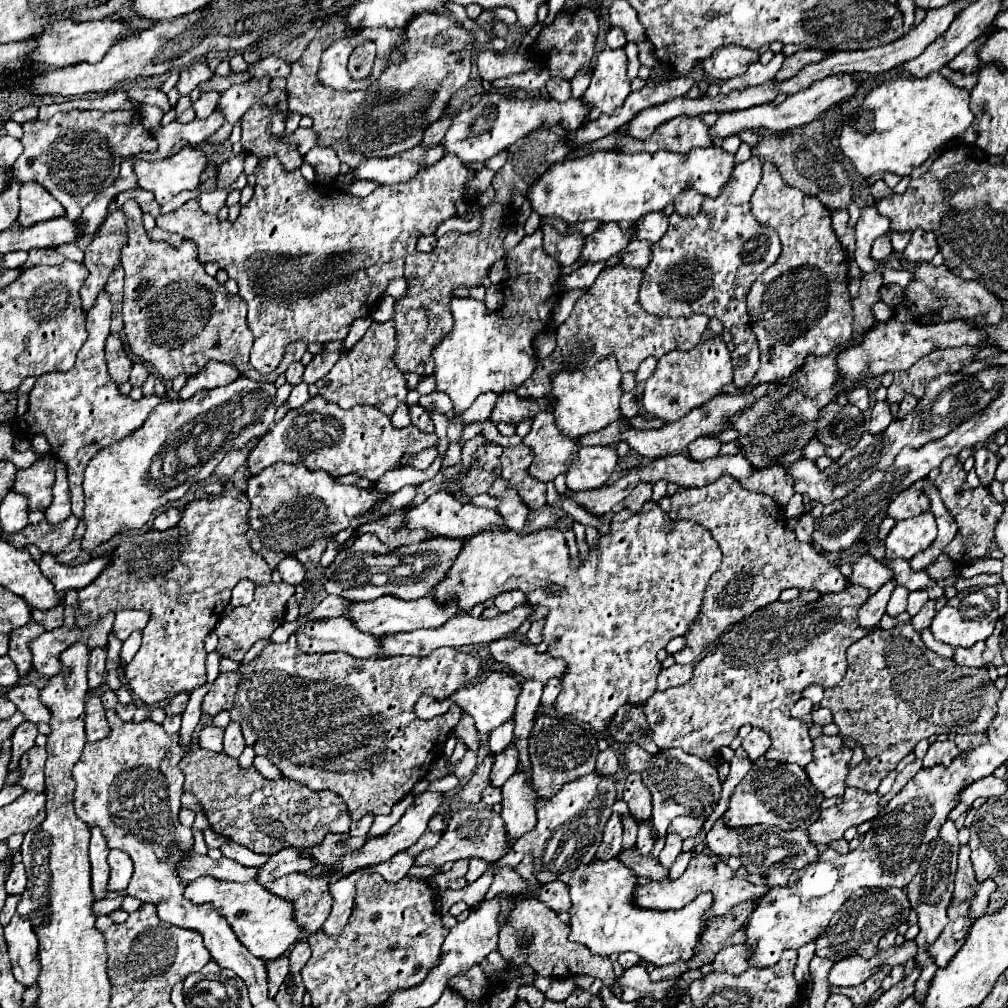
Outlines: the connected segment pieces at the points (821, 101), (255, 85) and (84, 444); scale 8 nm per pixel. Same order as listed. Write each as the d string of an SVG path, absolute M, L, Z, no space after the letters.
M833 75L833 77L825 77L823 81L813 83L813 87L807 87L803 91L797 91L795 95L789 95L781 105L757 105L751 109L743 109L743 111L731 111L731 113L721 113L715 127L711 129L713 137L725 139L729 135L737 135L745 129L753 129L753 127L761 127L773 133L785 133L785 131L793 131L799 129L811 121L815 121L817 117L821 117L827 109L851 99L859 89L859 81L853 75Z
M263 77L263 79L251 79L241 85L233 85L231 89L227 89L221 95L219 105L217 105L221 111L225 111L225 125L219 131L215 131L215 135L211 135L207 141L213 145L227 141L235 121L241 115L245 115L247 109L269 91L269 83L271 83L271 77Z
M101 291L95 299L95 305L87 313L87 341L83 343L73 369L65 373L45 373L37 379L33 391L29 393L27 411L15 419L15 433L21 437L43 435L51 445L51 453L67 467L71 509L75 517L83 517L83 471L103 447L131 435L137 431L149 413L165 401L165 395L143 395L139 401L133 401L127 395L121 395L117 383L111 381L105 363L105 339L109 335L113 305L107 291Z

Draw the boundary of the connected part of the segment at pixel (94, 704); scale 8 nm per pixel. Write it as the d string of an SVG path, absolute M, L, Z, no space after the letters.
M91 695L85 703L85 731L87 731L87 741L91 743L105 739L109 735L105 709L97 695Z

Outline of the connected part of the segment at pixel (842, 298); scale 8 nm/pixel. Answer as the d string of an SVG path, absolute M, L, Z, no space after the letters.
M769 161L763 163L763 177L751 205L753 215L779 233L783 251L781 259L757 277L747 297L751 329L761 349L761 367L747 387L737 389L733 383L725 387L721 393L727 395L745 392L759 383L777 383L793 375L807 355L827 355L841 343L849 343L853 335L847 289L849 257L831 227L829 209L819 199L799 197L799 189L787 185Z

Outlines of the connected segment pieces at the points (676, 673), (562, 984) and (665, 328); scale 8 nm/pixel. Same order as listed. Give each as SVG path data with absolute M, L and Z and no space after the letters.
M673 665L669 669L663 669L657 677L657 689L665 691L669 687L685 685L693 675L693 665Z
M553 979L553 985L545 993L545 997L551 999L551 1001L563 1001L575 989L577 989L577 985L575 985L573 979Z
M613 265L613 267L605 267L599 277L595 279L595 283L591 285L591 289L575 303L571 315L567 317L567 321L557 329L557 347L555 351L551 353L549 361L543 361L543 363L549 363L547 365L547 371L535 371L521 387L517 387L517 395L521 399L541 399L541 397L547 397L547 393L551 391L551 381L549 381L549 375L541 375L541 373L553 373L553 371L561 371L561 369L567 369L567 371L573 371L573 369L585 369L585 367L591 367L595 363L599 363L601 359L605 359L607 355L615 355L617 357L617 363L619 363L619 369L625 373L625 371L637 371L639 363L645 361L647 357L663 357L665 353L669 351L689 351L693 349L699 341L701 341L701 335L703 331L707 329L707 323L709 323L709 317L705 315L691 315L691 317L681 317L681 319L657 319L653 315L649 315L641 303L639 303L639 287L641 287L641 279L643 279L643 269L637 269L637 267L623 267L623 265Z

